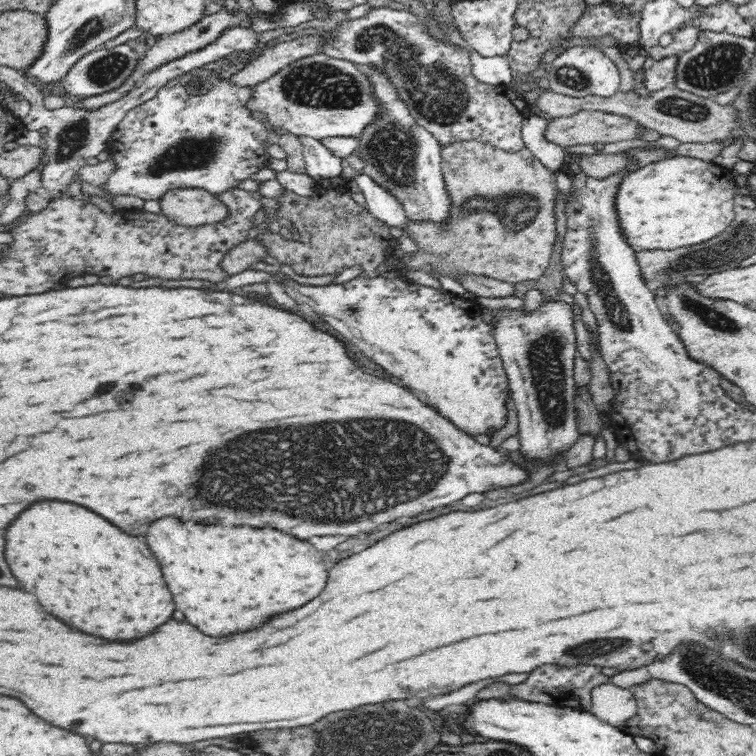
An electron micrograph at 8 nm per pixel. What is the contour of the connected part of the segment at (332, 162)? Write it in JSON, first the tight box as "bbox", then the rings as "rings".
{"bbox":[300,136,342,179],"rings":[[[300,136],[302,152],[305,160],[306,173],[313,179],[330,179],[340,177],[342,170],[341,158],[334,156],[321,140],[308,136]]]}

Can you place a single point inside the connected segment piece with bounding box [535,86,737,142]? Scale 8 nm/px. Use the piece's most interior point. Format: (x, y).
(689, 118)

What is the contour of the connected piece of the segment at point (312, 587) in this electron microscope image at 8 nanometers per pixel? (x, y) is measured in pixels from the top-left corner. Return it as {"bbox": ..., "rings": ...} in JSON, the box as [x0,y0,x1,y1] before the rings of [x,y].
{"bbox":[144,516,328,636],"rings":[[[162,516],[150,524],[144,540],[162,568],[176,608],[210,636],[252,628],[274,612],[302,606],[326,586],[328,566],[322,554],[310,542],[276,528],[200,524]]]}

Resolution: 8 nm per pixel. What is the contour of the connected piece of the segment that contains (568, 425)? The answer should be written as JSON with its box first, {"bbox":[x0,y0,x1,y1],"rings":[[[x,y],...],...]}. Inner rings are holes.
{"bbox":[492,300,580,462],"rings":[[[545,300],[533,315],[520,317],[522,308],[501,312],[504,318],[492,332],[518,414],[521,450],[530,460],[540,462],[556,458],[580,436],[573,405],[576,386],[572,370],[578,353],[572,311],[566,303],[555,301],[545,304]]]}

